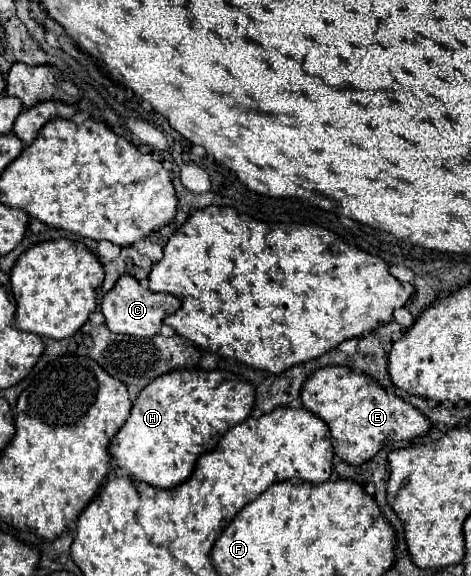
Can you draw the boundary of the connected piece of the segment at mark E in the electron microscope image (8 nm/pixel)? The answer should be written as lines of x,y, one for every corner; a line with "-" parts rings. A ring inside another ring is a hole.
348,366
318,368
304,382
300,396
304,408
328,424
336,456
352,466
370,460
386,442
412,440
430,430
428,420
414,406
388,394
374,378
356,374

